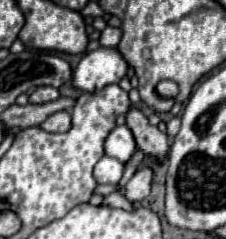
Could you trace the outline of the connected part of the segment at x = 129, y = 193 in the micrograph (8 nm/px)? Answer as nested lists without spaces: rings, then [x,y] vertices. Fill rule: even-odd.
[[[150,166],[140,168],[132,180],[122,188],[122,194],[130,200],[130,202],[140,202],[150,194],[150,184],[154,178],[154,170]]]

